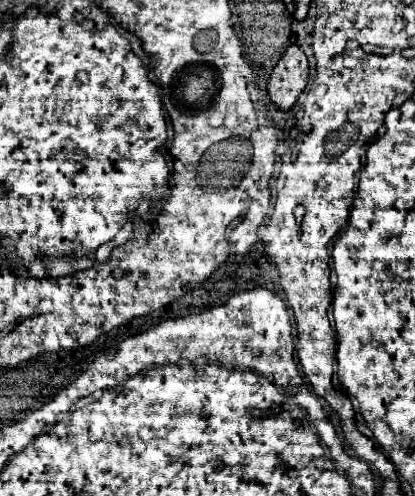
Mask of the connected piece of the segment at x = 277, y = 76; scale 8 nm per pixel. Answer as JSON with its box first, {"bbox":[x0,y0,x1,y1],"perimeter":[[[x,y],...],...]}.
{"bbox":[267,45,309,111],"perimeter":[[[291,45],[285,51],[285,55],[279,59],[279,63],[275,65],[269,77],[267,93],[271,101],[281,111],[289,111],[295,105],[301,91],[305,89],[307,77],[309,77],[307,57],[297,45]]]}

